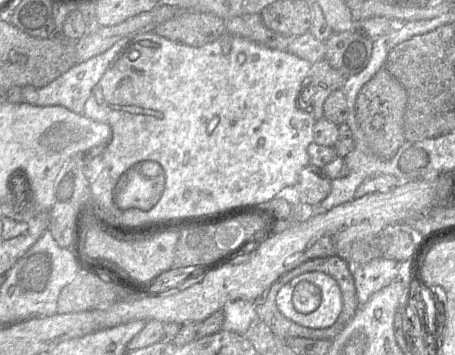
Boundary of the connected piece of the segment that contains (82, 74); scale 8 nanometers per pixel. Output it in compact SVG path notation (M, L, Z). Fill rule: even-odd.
M129 38L120 39L106 52L87 60L86 62L77 63L67 72L63 73L44 87L22 87L23 101L35 106L64 106L77 114L83 114L84 105L90 97L93 88L97 85L113 59L129 40Z

